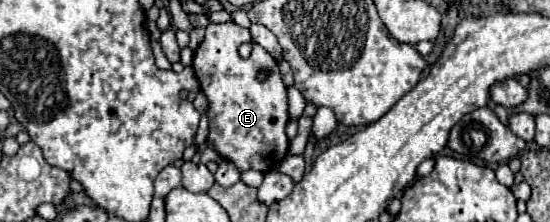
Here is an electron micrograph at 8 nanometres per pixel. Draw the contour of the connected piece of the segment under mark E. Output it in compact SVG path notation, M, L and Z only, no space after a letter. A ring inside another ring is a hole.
M233 21L219 25L209 23L205 39L195 51L193 69L201 83L201 91L209 99L209 141L213 143L215 151L221 157L233 161L239 171L255 169L265 173L279 167L289 147L289 139L285 135L285 125L289 121L287 87L281 81L277 61L261 45L251 41L251 57L239 57L237 49L243 41L251 41L251 35L247 29L235 25ZM259 69L271 69L269 79L263 83L257 81Z

